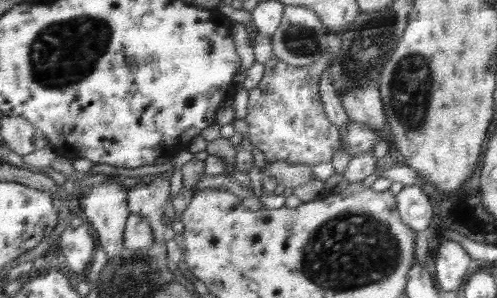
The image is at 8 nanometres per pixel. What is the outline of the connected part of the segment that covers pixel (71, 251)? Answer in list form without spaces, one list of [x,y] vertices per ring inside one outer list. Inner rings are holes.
[[[88,222],[78,228],[68,226],[60,236],[59,244],[69,268],[84,276],[91,268],[97,250],[96,238],[90,234]]]

